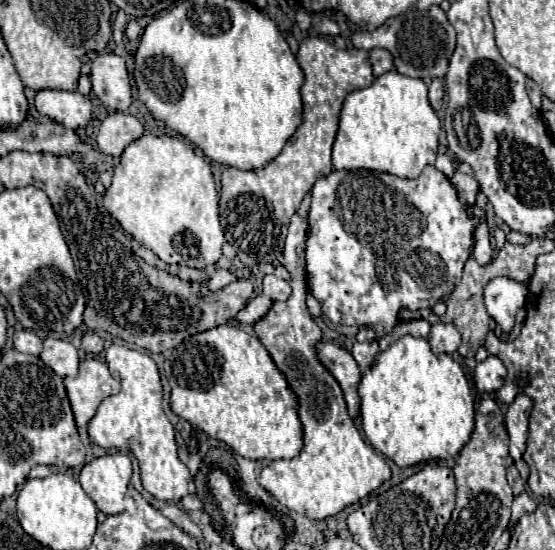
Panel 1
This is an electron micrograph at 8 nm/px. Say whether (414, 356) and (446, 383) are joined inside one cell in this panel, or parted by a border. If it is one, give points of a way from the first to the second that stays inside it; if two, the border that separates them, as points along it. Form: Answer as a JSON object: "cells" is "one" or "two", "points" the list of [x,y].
{"cells":"one","points":[[410,364]]}

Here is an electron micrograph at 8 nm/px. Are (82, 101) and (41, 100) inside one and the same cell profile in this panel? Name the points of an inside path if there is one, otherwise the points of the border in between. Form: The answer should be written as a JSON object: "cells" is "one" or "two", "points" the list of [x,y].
{"cells":"one","points":[[61,105]]}

